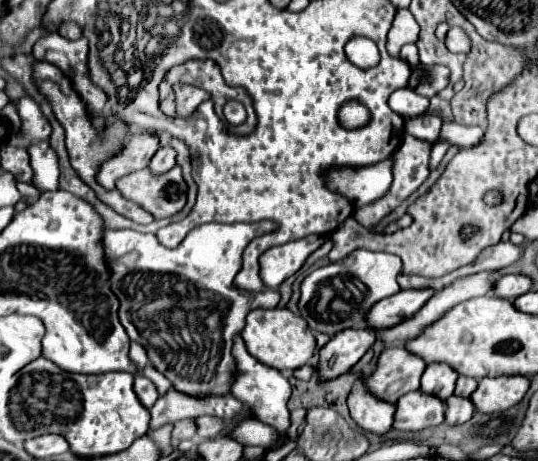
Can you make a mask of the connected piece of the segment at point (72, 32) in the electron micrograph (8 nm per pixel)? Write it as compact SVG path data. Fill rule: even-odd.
M71 20L59 22L55 28L57 28L57 32L59 32L63 38L67 38L67 40L79 40L79 38L83 36L81 26L79 26L77 22L71 22Z

